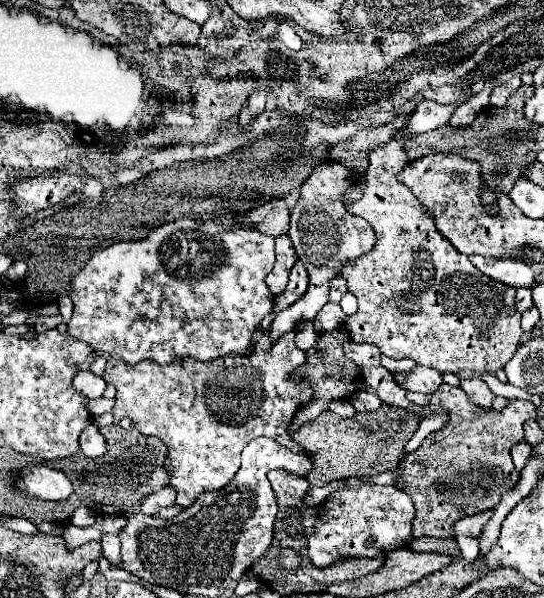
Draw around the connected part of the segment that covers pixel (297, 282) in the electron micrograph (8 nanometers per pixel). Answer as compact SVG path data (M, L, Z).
M296 261L292 271L290 271L290 281L288 281L288 287L284 289L284 293L280 293L278 297L274 297L274 313L280 313L284 311L286 307L290 307L292 303L296 303L308 289L308 273L306 273L306 267Z

